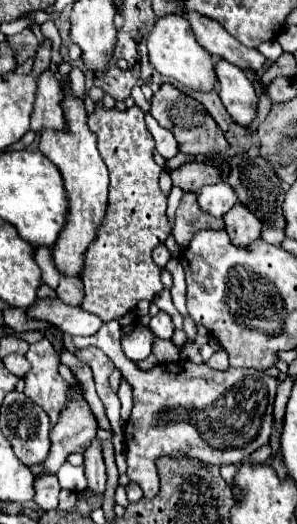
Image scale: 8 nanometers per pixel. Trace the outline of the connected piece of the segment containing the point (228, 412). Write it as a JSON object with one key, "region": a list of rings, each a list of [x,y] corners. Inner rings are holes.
{"region":[[[118,319],[103,323],[96,334],[88,337],[75,336],[73,343],[78,349],[84,347],[98,347],[102,349],[116,369],[122,373],[122,379],[128,381],[134,389],[134,409],[132,415],[126,423],[126,461],[128,461],[128,479],[136,481],[144,497],[152,499],[158,493],[158,473],[154,467],[154,459],[160,455],[190,455],[200,459],[202,463],[212,463],[212,465],[226,465],[226,463],[242,463],[254,453],[258,447],[266,445],[274,427],[274,395],[278,387],[278,379],[266,375],[266,371],[250,371],[250,369],[236,369],[230,367],[226,371],[218,371],[208,367],[206,363],[192,363],[192,361],[182,361],[182,363],[158,363],[150,371],[142,371],[134,361],[130,361],[121,347],[121,331]]]}

